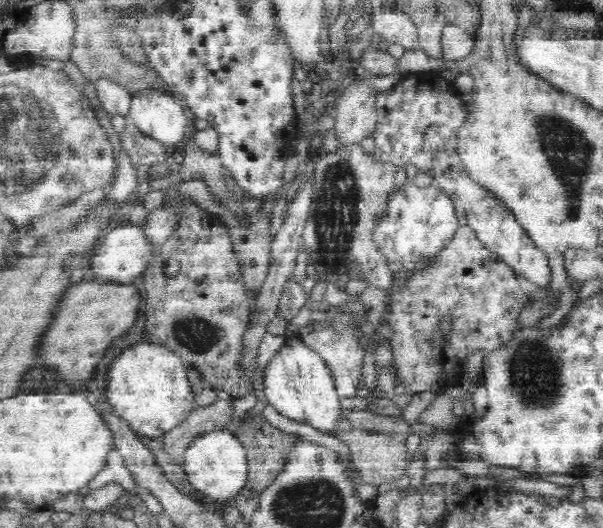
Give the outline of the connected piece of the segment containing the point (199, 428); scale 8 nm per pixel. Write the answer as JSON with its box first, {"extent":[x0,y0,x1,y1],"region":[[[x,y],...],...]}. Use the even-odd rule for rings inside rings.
{"extent":[161,396,229,460],"region":[[[223,396],[215,405],[197,407],[185,419],[185,422],[175,426],[163,436],[161,451],[180,460],[182,454],[194,443],[194,440],[206,432],[225,429],[229,422],[229,398]]]}

